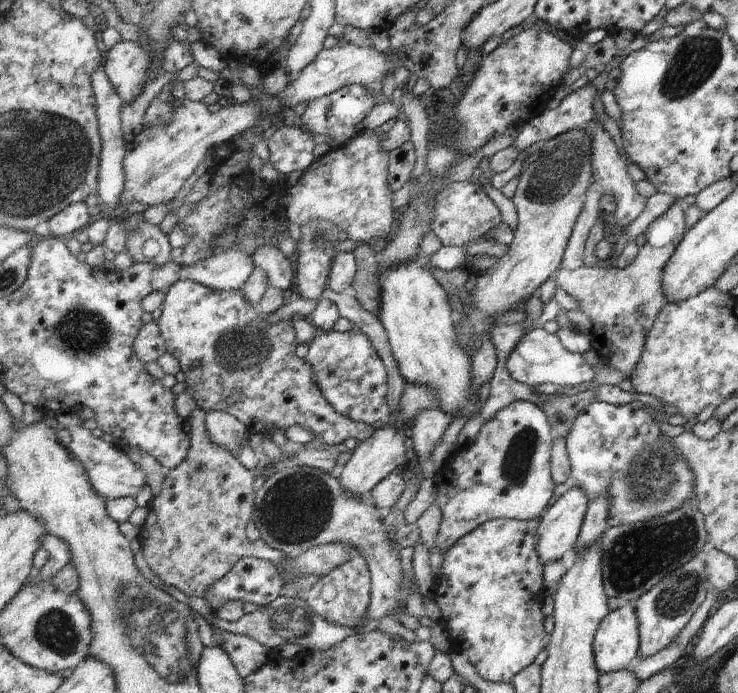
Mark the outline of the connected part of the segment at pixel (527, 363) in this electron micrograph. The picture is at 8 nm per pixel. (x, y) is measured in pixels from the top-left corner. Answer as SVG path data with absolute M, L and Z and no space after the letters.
M533 327L521 339L521 342L512 350L507 361L507 368L511 376L520 383L530 387L549 382L557 388L561 386L578 386L583 382L591 382L595 378L593 368L587 365L582 353L572 353L561 342L556 333L549 333L543 327Z

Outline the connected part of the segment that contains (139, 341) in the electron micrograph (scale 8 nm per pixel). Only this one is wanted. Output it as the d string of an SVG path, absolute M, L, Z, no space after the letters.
M149 321L137 335L134 351L141 362L155 362L168 352L167 341L161 334L158 321Z

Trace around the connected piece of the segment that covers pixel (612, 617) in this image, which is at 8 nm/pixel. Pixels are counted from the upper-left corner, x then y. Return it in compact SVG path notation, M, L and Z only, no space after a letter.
M629 603L608 614L594 640L596 665L601 673L627 671L640 650L640 620Z

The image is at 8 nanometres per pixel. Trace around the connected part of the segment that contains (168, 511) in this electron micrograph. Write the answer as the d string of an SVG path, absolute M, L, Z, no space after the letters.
M197 406L195 410L192 409L184 417L191 426L189 454L177 468L167 471L161 494L149 504L150 516L138 536L144 548L146 561L157 576L160 576L167 585L178 588L188 597L199 596L201 598L204 598L212 586L232 570L233 562L239 562L241 542L247 542L243 548L246 557L269 559L278 566L280 572L282 572L287 558L283 551L270 547L262 538L249 542L245 532L235 534L237 526L239 526L239 530L243 528L243 522L235 520L237 514L245 514L245 516L249 516L249 520L251 520L251 516L254 516L255 476L253 476L253 471L245 468L236 456L209 440L206 429L206 413Z

